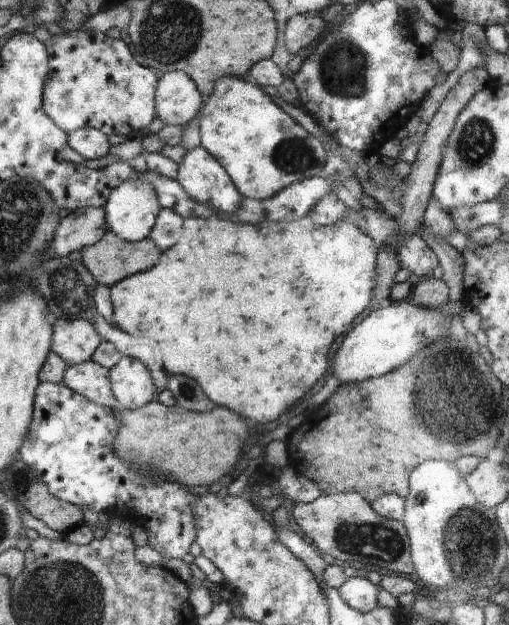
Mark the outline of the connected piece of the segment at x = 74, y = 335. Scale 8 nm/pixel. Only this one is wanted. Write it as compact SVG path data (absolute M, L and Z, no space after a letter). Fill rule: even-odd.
M58 316L54 324L53 352L60 355L68 366L92 359L102 341L101 335L88 319Z

